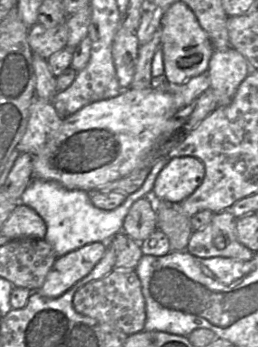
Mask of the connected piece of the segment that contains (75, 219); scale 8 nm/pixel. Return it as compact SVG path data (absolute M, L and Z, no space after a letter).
M168 157L159 160L153 166L141 188L129 194L126 200L114 210L102 210L94 206L90 193L86 191L70 190L56 182L39 178L33 178L23 192L20 203L34 209L41 216L47 228L44 239L51 244L57 256L61 257L90 243L108 243L117 233L123 232L123 222L129 209L140 198L152 195L156 178L169 160Z

